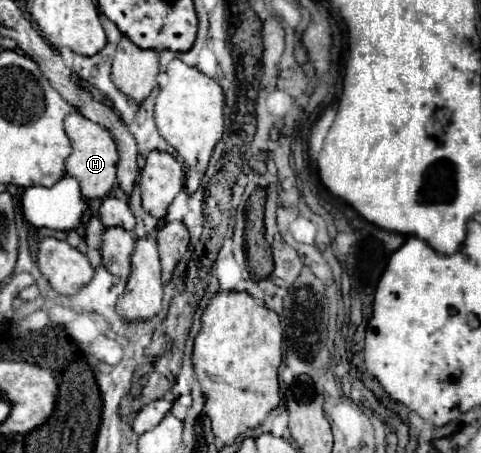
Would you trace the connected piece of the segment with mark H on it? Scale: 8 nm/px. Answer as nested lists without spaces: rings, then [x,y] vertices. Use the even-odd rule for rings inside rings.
[[[70,113],[64,119],[64,127],[66,127],[66,135],[72,143],[72,155],[66,159],[66,173],[80,181],[84,197],[88,197],[88,199],[106,197],[116,181],[116,165],[118,165],[116,141],[112,139],[112,135],[106,127],[100,127],[98,123],[84,119],[84,115],[80,115],[80,113]]]

